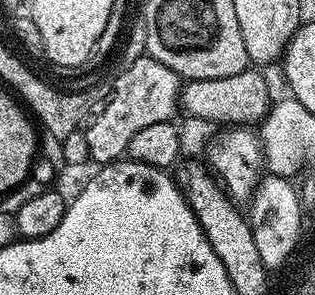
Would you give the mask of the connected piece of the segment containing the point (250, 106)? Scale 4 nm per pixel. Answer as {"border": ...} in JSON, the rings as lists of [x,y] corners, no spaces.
{"border":[[[248,67],[237,75],[225,75],[225,79],[187,81],[179,94],[182,112],[210,121],[216,127],[251,127],[262,122],[273,104],[273,96],[266,79],[258,72],[262,73],[258,68]]]}

